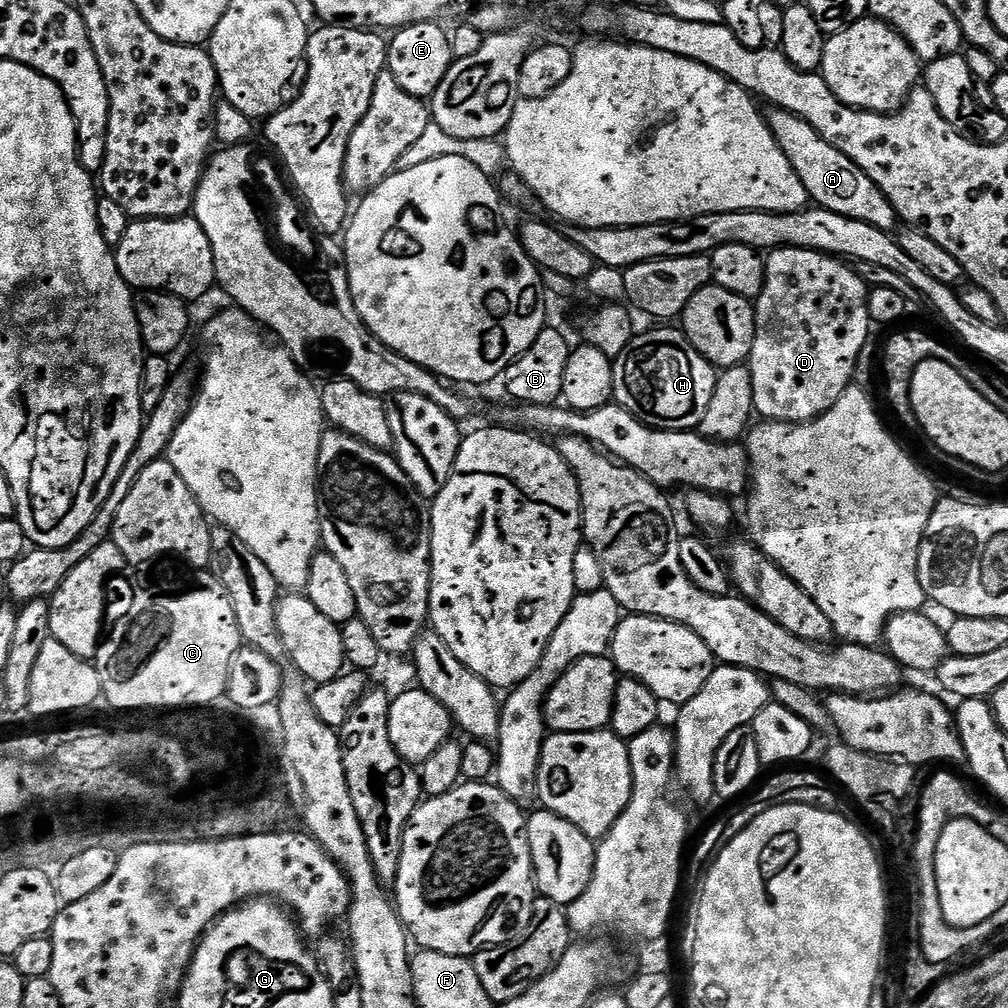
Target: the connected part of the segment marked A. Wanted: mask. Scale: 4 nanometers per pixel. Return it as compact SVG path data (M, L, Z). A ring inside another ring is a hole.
M773 107L771 111L766 116L768 129L772 131L790 166L794 166L813 205L834 210L834 214L842 214L858 222L870 222L870 226L886 233L891 233L897 227L898 217L894 206L885 198L882 190L874 186L872 179L854 162L850 162L846 154L842 154L842 150L826 142L826 138L822 138L818 130L814 130L814 126L810 126L802 118L778 107Z

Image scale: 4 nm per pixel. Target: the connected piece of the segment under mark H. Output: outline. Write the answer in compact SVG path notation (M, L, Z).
M656 326L653 332L644 332L633 335L632 340L625 349L622 350L619 357L612 360L612 400L619 404L620 407L625 408L635 420L641 420L647 428L660 428L664 432L687 432L689 430L699 429L702 420L702 414L706 412L706 406L710 404L710 398L714 394L714 386L716 385L716 378L718 370L706 358L702 358L702 354L698 354L698 350L694 350L691 342L684 337L683 331L672 329L672 326Z

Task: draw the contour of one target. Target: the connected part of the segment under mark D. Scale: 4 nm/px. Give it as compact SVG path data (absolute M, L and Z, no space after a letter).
M773 248L767 253L764 262L764 285L754 297L754 307L756 309L756 333L752 349L748 355L746 366L750 370L750 382L754 390L754 402L752 403L755 415L761 421L782 422L783 424L805 424L830 410L838 398L853 383L852 375L856 372L856 363L860 360L860 351L868 344L868 293L869 285L865 284L855 267L849 266L843 259L835 256L827 256L825 252L815 252L809 248Z

